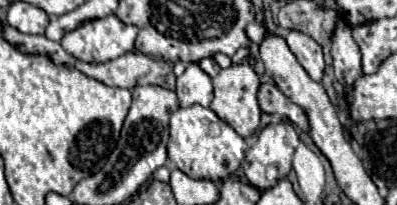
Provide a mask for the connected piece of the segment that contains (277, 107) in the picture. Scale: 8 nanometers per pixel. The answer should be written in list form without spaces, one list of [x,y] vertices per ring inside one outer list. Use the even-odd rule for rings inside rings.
[[[265,82],[259,86],[259,92],[257,92],[257,100],[259,100],[259,108],[267,114],[279,114],[279,116],[285,116],[289,118],[295,126],[299,126],[301,130],[309,130],[309,124],[307,124],[307,116],[303,112],[303,108],[299,108],[297,104],[293,104],[275,84],[271,82]]]

